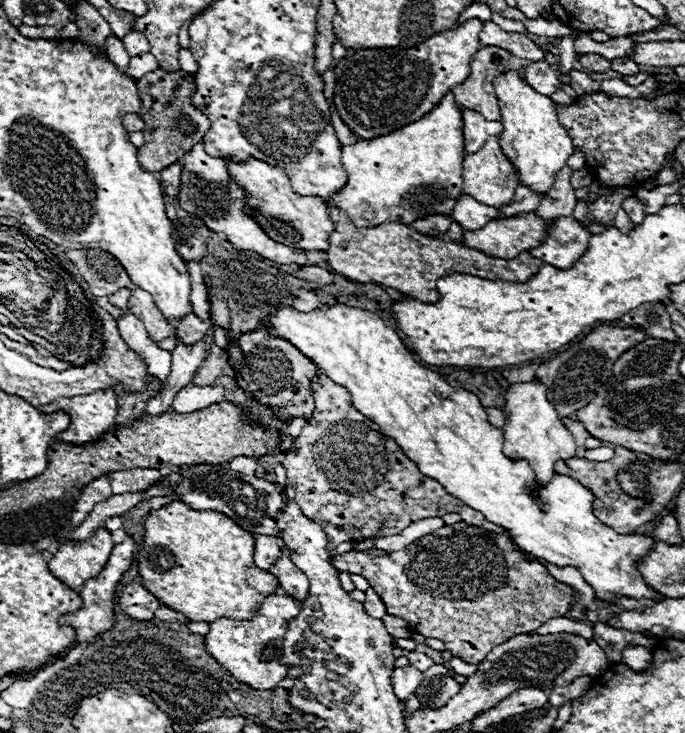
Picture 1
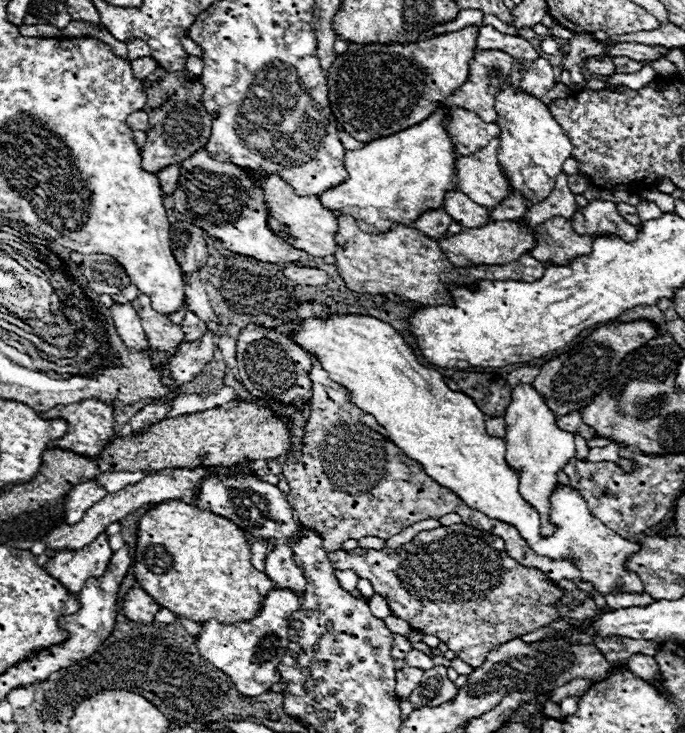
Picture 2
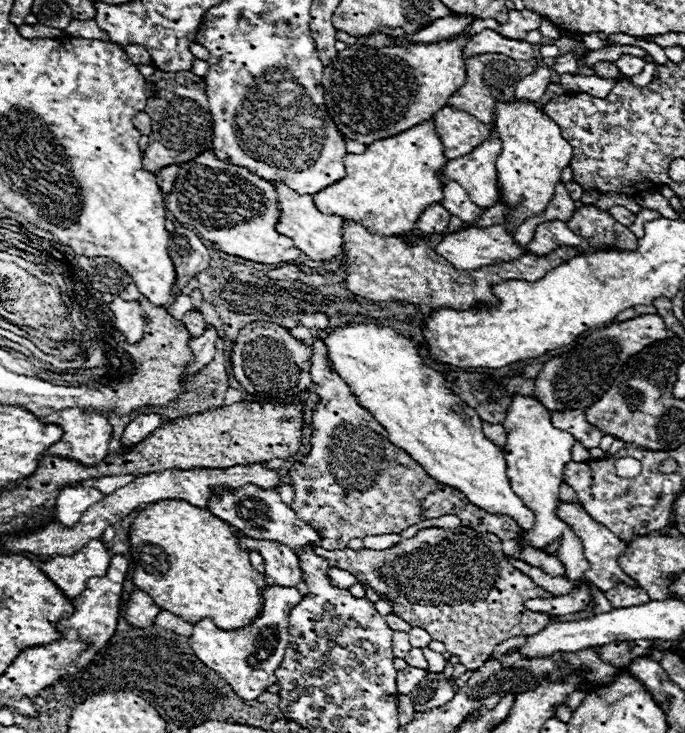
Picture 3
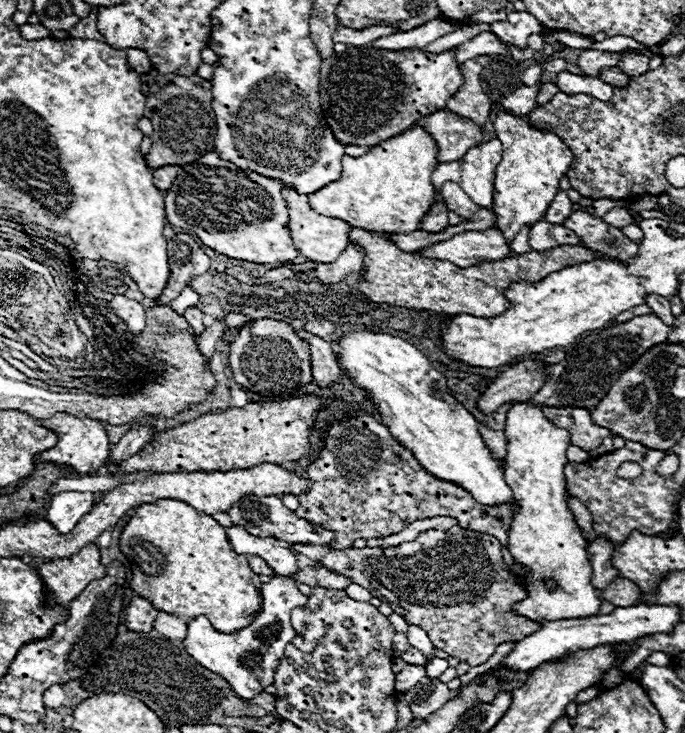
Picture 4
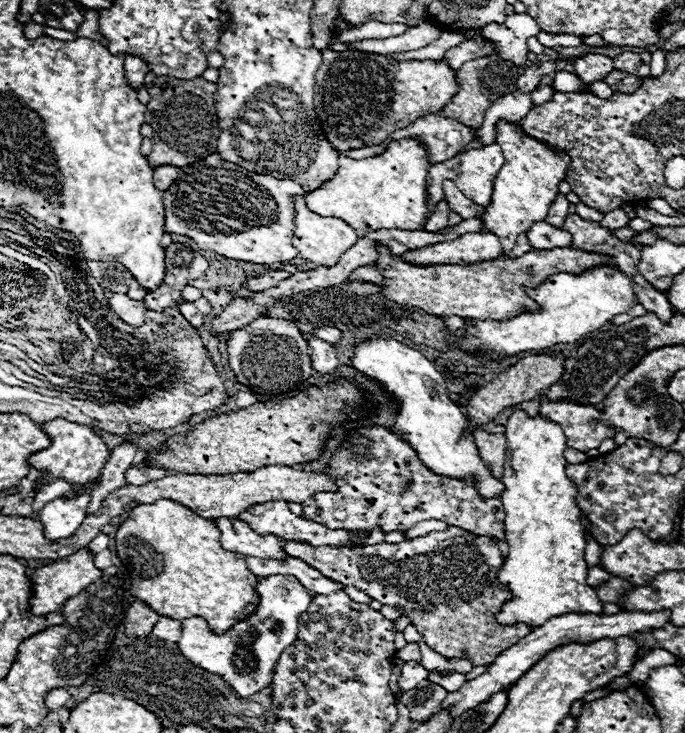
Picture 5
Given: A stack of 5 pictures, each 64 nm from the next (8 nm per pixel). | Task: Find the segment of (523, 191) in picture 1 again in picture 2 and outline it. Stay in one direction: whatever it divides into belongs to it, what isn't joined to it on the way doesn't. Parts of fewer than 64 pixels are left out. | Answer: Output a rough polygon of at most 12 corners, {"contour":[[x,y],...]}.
{"contour":[[520,192],[494,206],[492,222],[518,220],[530,210]]}

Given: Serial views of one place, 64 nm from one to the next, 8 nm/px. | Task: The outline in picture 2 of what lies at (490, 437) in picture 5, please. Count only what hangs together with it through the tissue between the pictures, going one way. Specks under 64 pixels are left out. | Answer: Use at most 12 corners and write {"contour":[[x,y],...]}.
{"contour":[[486,416],[486,430],[492,436],[504,438],[504,418]]}

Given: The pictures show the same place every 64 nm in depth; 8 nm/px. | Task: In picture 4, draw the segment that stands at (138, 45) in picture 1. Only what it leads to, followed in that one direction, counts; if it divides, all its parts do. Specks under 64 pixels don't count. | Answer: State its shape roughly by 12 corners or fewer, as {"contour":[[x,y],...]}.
{"contour":[[126,48],[128,64],[140,76],[152,68],[148,54]]}

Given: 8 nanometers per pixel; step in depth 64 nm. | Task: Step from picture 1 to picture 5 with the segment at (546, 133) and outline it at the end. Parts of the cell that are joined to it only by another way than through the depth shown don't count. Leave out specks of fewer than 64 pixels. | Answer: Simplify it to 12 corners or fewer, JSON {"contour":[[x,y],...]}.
{"contour":[[500,120],[486,230],[508,256],[546,218],[570,166],[562,150]]}

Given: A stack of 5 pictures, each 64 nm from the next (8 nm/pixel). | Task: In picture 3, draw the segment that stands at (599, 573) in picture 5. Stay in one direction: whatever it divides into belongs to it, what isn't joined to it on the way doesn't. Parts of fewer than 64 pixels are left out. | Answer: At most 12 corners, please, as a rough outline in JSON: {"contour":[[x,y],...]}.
{"contour":[[582,504],[556,506],[560,520],[582,542],[590,562],[584,578],[602,592],[620,582],[624,574],[618,556],[628,548]]}

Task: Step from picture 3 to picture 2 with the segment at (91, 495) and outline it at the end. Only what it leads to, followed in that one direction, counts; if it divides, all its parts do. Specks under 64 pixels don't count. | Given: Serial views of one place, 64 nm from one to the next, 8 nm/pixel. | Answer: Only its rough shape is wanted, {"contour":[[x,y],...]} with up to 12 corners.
{"contour":[[94,480],[68,494],[66,524],[78,524],[88,508],[106,496]]}

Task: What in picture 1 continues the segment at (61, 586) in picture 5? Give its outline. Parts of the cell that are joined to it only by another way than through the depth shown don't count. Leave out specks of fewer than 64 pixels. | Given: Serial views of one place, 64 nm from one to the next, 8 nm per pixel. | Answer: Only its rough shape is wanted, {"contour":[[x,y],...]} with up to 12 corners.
{"contour":[[98,528],[84,544],[64,542],[50,558],[52,576],[80,592],[98,576],[112,534]]}

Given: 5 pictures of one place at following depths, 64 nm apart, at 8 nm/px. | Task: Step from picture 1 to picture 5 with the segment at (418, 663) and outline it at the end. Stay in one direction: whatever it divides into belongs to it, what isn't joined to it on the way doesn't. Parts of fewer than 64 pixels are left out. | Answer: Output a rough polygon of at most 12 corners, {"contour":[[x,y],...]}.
{"contour":[[418,644],[396,652],[400,660],[420,660]]}

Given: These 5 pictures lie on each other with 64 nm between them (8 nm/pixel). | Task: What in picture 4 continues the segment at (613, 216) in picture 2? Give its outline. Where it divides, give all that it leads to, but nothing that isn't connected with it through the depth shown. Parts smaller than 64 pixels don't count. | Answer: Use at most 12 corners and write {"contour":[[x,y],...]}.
{"contour":[[576,210],[564,222],[594,252],[622,260],[638,256],[620,228]]}

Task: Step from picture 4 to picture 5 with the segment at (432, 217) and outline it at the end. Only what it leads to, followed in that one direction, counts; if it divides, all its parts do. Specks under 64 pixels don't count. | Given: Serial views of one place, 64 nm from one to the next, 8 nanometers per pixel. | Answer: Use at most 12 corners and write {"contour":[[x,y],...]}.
{"contour":[[446,200],[434,206],[426,220],[426,232],[440,232],[448,226]]}

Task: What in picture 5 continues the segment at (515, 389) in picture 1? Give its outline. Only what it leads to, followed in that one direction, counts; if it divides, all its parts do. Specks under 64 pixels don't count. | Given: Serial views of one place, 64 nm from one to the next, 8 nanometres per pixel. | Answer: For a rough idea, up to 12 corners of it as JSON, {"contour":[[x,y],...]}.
{"contour":[[508,416],[514,598],[500,624],[600,614],[564,430]]}

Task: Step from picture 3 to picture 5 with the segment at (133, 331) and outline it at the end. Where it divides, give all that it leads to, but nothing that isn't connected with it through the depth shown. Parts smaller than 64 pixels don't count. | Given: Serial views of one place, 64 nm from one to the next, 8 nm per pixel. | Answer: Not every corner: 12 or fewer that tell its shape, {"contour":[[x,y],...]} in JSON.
{"contour":[[114,294],[110,306],[126,324],[142,326],[146,308],[126,294]]}

